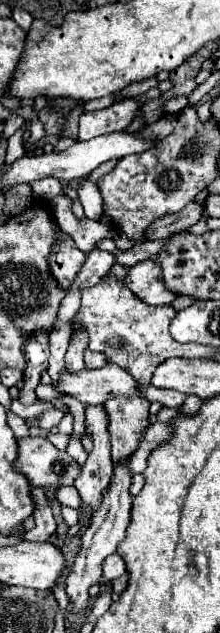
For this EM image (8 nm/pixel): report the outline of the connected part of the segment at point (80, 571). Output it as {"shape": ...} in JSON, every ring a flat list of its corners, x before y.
{"shape":[[121,459,121,463,115,465,109,491,103,495,103,501,101,501,99,509,91,517,91,525,87,529,83,529,81,551,79,551,79,555,77,555,73,567,71,567,71,573,69,573,67,581,65,581,67,595,69,595,69,599,75,605,73,607,75,615,81,615,87,609,87,603,89,603,89,591,87,589,101,579,101,563,103,563,103,559,109,557,111,553,115,553,117,545,125,537,125,529,127,529,129,519,131,519,131,493,129,493,131,479,133,479,133,475,131,475,131,471,127,467,127,459]]}

